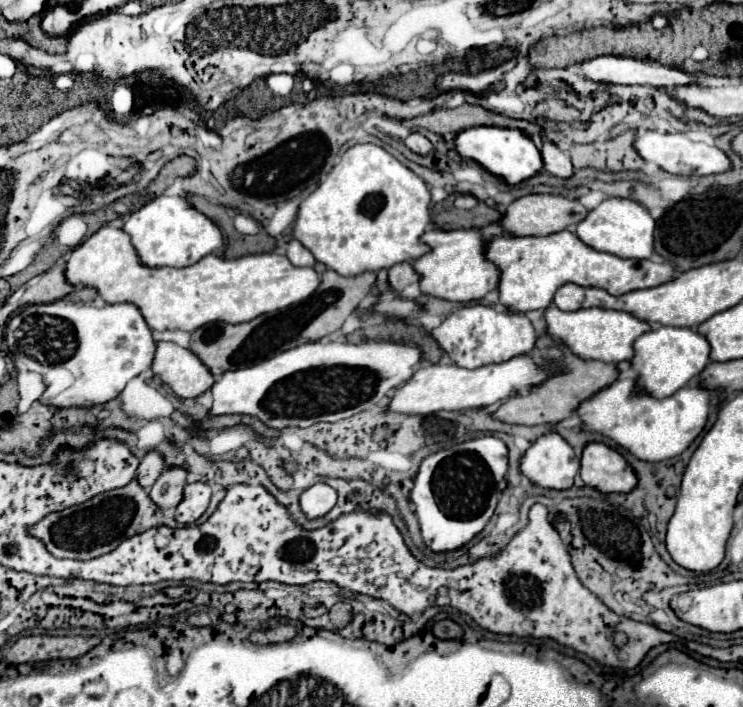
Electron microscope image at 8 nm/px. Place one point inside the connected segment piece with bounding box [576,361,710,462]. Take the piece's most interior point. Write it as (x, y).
(651, 429)

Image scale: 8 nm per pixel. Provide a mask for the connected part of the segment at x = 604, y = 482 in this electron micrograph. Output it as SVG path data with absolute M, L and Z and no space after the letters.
M592 442L582 452L582 480L600 492L630 492L636 484L634 468L610 446Z

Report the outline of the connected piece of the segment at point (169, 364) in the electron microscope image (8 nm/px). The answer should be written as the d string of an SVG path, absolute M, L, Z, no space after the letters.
M156 342L152 372L180 398L196 398L214 384L210 370L188 348L174 342Z

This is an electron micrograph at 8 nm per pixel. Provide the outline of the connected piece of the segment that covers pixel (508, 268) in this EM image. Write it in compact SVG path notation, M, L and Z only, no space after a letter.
M562 230L558 234L550 236L526 236L526 238L508 238L508 236L498 236L494 240L486 242L484 250L486 260L494 262L494 266L500 270L500 282L498 282L498 296L500 304L514 310L514 312L530 312L530 310L544 310L554 298L554 292L566 284L578 284L578 286L592 286L592 288L602 288L614 296L626 294L630 290L640 290L640 288L652 288L658 284L664 284L666 280L674 278L674 266L670 262L652 262L652 260L624 260L606 252L598 252L590 246L586 246L576 234Z

